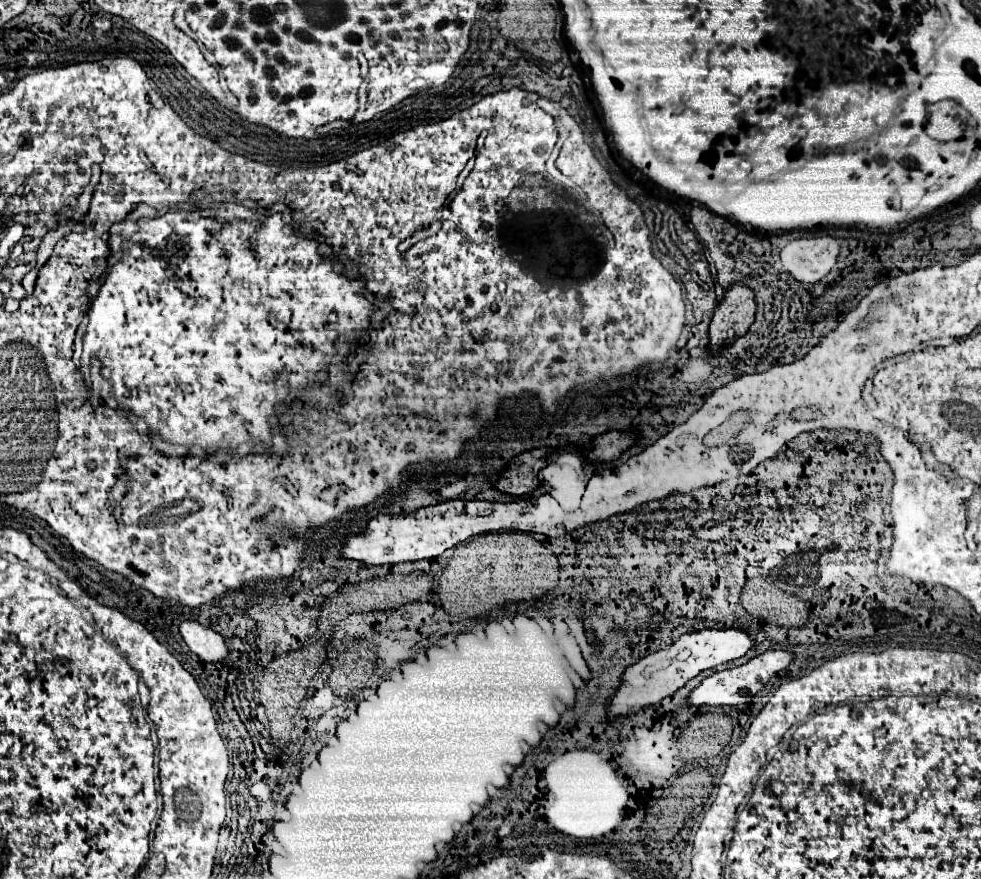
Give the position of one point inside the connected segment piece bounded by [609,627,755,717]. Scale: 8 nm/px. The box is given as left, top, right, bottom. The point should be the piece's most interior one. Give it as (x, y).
(658, 675)

